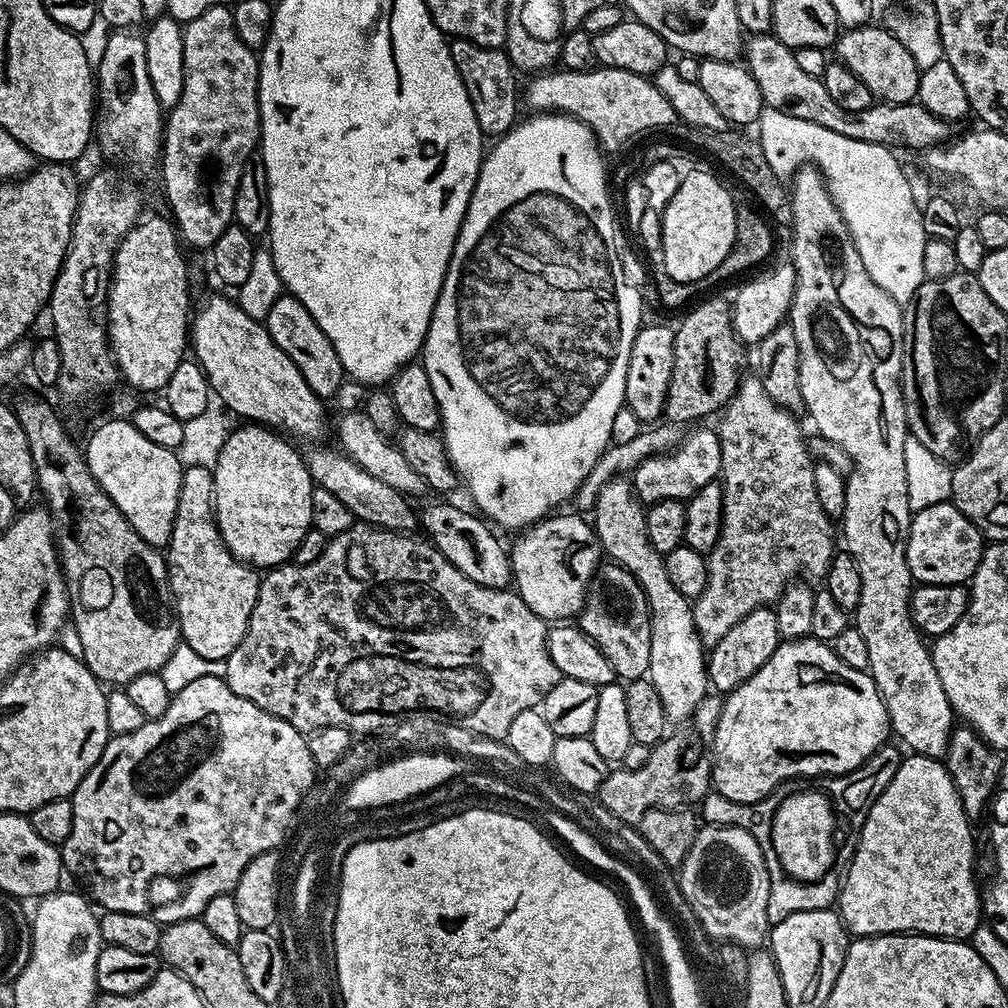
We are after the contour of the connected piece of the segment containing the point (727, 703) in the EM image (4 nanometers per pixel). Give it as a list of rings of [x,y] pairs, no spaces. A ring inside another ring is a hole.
[[[804,636],[801,640],[784,640],[770,654],[770,658],[762,666],[762,670],[755,672],[742,686],[723,697],[724,706],[720,711],[718,726],[712,733],[710,755],[712,757],[712,783],[715,795],[730,801],[737,806],[755,806],[768,799],[782,784],[795,781],[795,776],[812,776],[811,778],[827,778],[829,776],[844,776],[856,768],[862,767],[874,753],[885,747],[887,736],[890,736],[888,711],[882,702],[882,694],[873,682],[871,675],[862,670],[854,670],[854,666],[846,666],[842,658],[832,648],[831,643],[817,640],[815,636]]]

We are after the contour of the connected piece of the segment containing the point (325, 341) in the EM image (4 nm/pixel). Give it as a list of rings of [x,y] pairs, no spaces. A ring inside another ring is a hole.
[[[282,294],[270,309],[266,327],[270,338],[274,338],[282,354],[286,354],[286,358],[290,358],[294,366],[298,366],[302,378],[306,378],[306,386],[310,386],[316,396],[328,402],[331,401],[331,396],[339,394],[340,387],[343,386],[344,380],[346,381],[346,373],[338,358],[338,350],[334,350],[330,338],[322,334],[322,326],[318,326],[318,322],[310,318],[310,310],[306,310],[306,306],[298,302],[298,298]]]

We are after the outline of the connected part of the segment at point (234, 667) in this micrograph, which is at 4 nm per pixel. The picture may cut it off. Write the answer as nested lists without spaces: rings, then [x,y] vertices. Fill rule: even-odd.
[[[353,523],[342,534],[329,539],[326,550],[314,558],[314,562],[298,564],[289,562],[278,568],[269,568],[260,576],[258,598],[254,602],[254,610],[250,614],[250,622],[242,642],[230,653],[222,677],[230,690],[238,694],[238,698],[246,698],[246,702],[254,702],[266,714],[274,714],[274,718],[282,718],[282,722],[290,722],[299,732],[311,734],[322,728],[342,726],[353,734],[375,734],[387,729],[388,716],[400,716],[403,712],[413,712],[413,717],[442,720],[453,726],[459,726],[477,738],[503,741],[507,737],[514,718],[522,714],[522,710],[539,708],[541,702],[558,686],[561,680],[558,666],[554,666],[548,649],[549,625],[526,602],[522,602],[519,594],[502,588],[483,588],[470,582],[462,570],[458,570],[427,539],[407,532],[391,532],[385,528],[373,528],[370,524]]]

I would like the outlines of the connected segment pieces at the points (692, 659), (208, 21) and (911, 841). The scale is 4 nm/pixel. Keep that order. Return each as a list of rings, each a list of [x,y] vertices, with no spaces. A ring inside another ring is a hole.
[[[628,478],[606,482],[596,499],[594,527],[600,540],[603,555],[611,563],[620,564],[638,578],[646,594],[646,602],[652,615],[652,641],[650,642],[650,666],[647,679],[651,680],[662,700],[669,721],[687,722],[696,713],[697,706],[709,695],[708,661],[704,643],[700,641],[694,626],[692,604],[678,594],[670,574],[666,574],[664,556],[650,546],[650,534],[646,534],[645,505],[641,504]]]
[[[223,3],[198,14],[198,18],[187,21],[183,25],[184,30],[184,85],[182,96],[178,98],[178,104],[170,109],[166,116],[164,126],[164,143],[162,145],[162,164],[164,160],[164,196],[168,199],[168,208],[174,227],[183,243],[192,248],[211,249],[214,242],[232,225],[234,214],[234,198],[238,190],[238,178],[242,178],[242,166],[248,157],[257,151],[260,143],[260,93],[258,91],[258,56],[255,51],[242,46],[242,38],[238,38],[238,30],[234,30],[234,18],[231,7]]]
[[[908,754],[901,759],[898,774],[882,790],[882,794],[874,802],[868,816],[860,825],[860,838],[856,842],[856,851],[847,865],[842,877],[842,887],[838,892],[838,911],[844,927],[853,937],[891,936],[893,934],[919,934],[921,936],[942,936],[945,940],[967,941],[968,936],[976,932],[976,927],[982,924],[982,905],[980,903],[980,885],[978,883],[978,844],[972,841],[970,817],[964,812],[962,798],[950,778],[947,767],[937,757]]]

